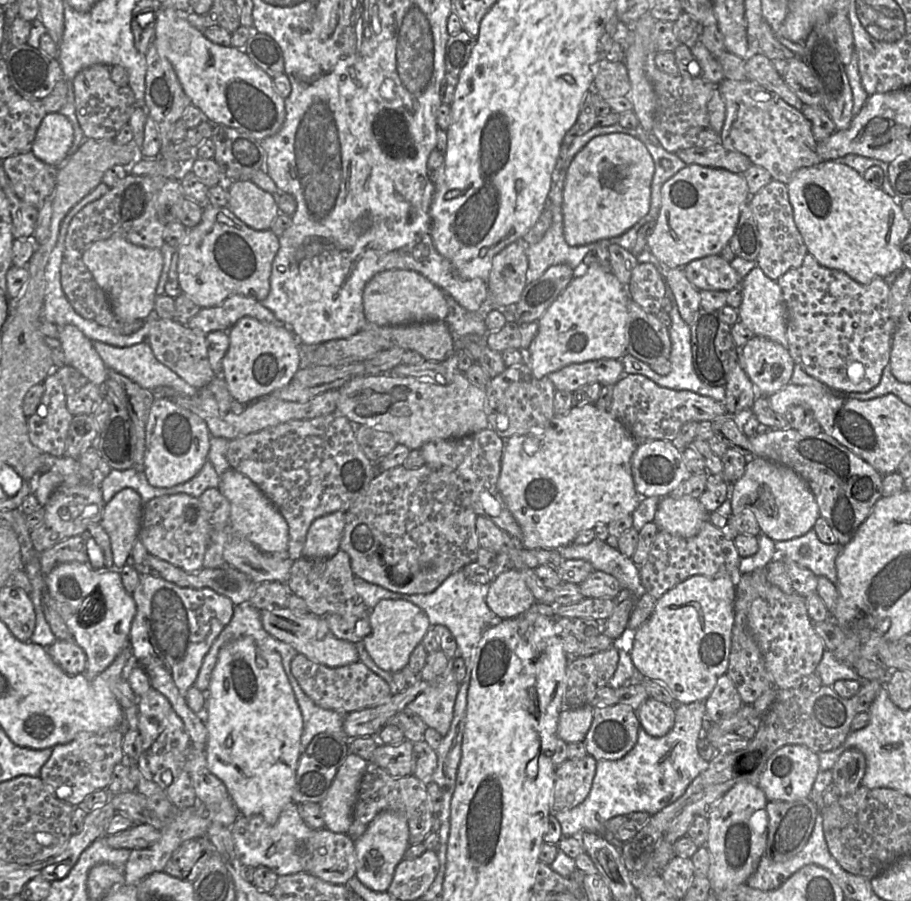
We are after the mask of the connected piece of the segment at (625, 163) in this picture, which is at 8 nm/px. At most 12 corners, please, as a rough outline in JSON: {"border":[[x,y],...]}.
{"border":[[636,137],[592,138],[563,190],[564,239],[618,237],[650,210]]}

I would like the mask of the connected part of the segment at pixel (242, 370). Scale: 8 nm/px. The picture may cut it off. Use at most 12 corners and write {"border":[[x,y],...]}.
{"border":[[243,317],[221,376],[249,404],[300,368],[287,326]]}

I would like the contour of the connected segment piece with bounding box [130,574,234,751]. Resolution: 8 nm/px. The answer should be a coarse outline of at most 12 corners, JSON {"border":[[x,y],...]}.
{"border":[[140,575],[130,646],[206,751],[188,706],[234,605],[210,588]]}

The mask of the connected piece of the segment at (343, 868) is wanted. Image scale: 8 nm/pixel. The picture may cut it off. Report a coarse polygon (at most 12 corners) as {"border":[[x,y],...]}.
{"border":[[312,832],[305,872],[346,885],[356,875],[354,841]]}

